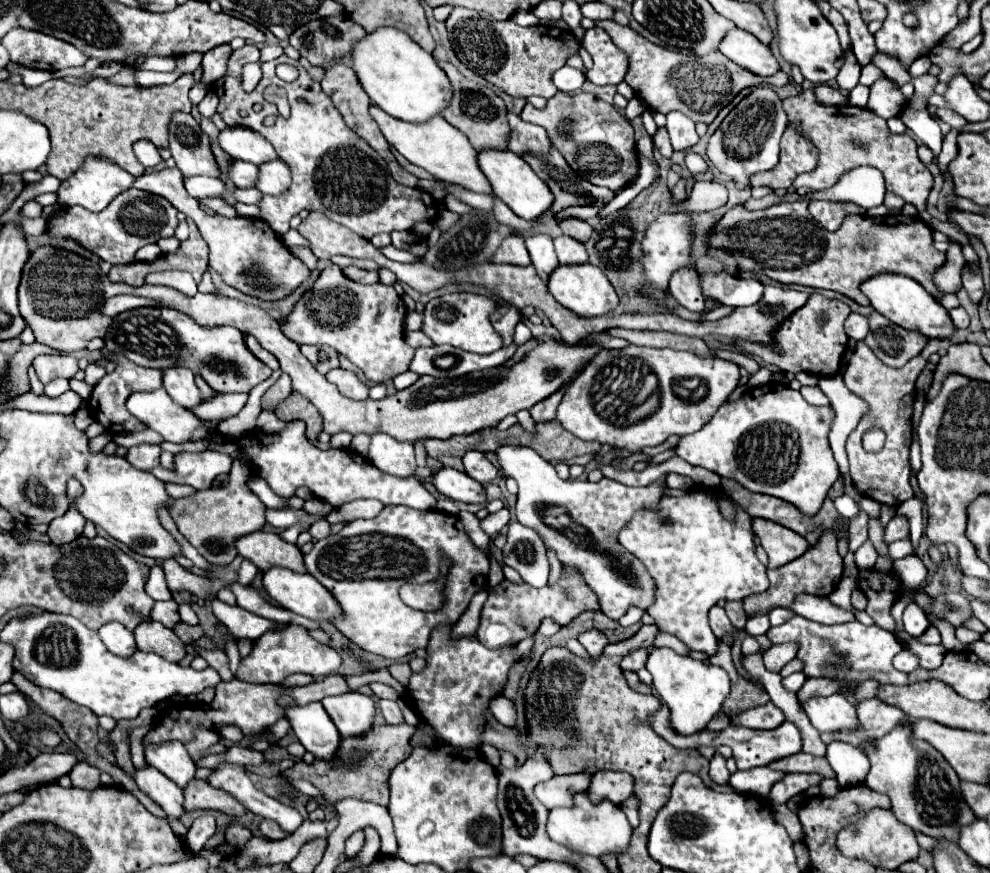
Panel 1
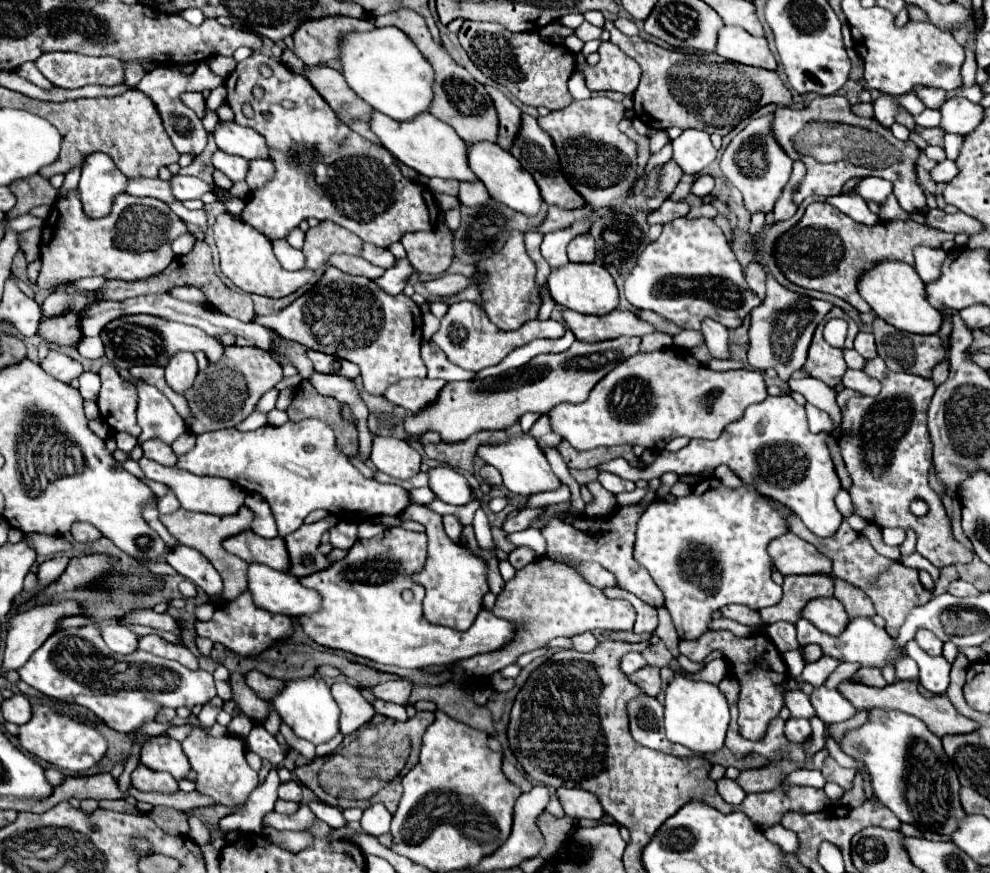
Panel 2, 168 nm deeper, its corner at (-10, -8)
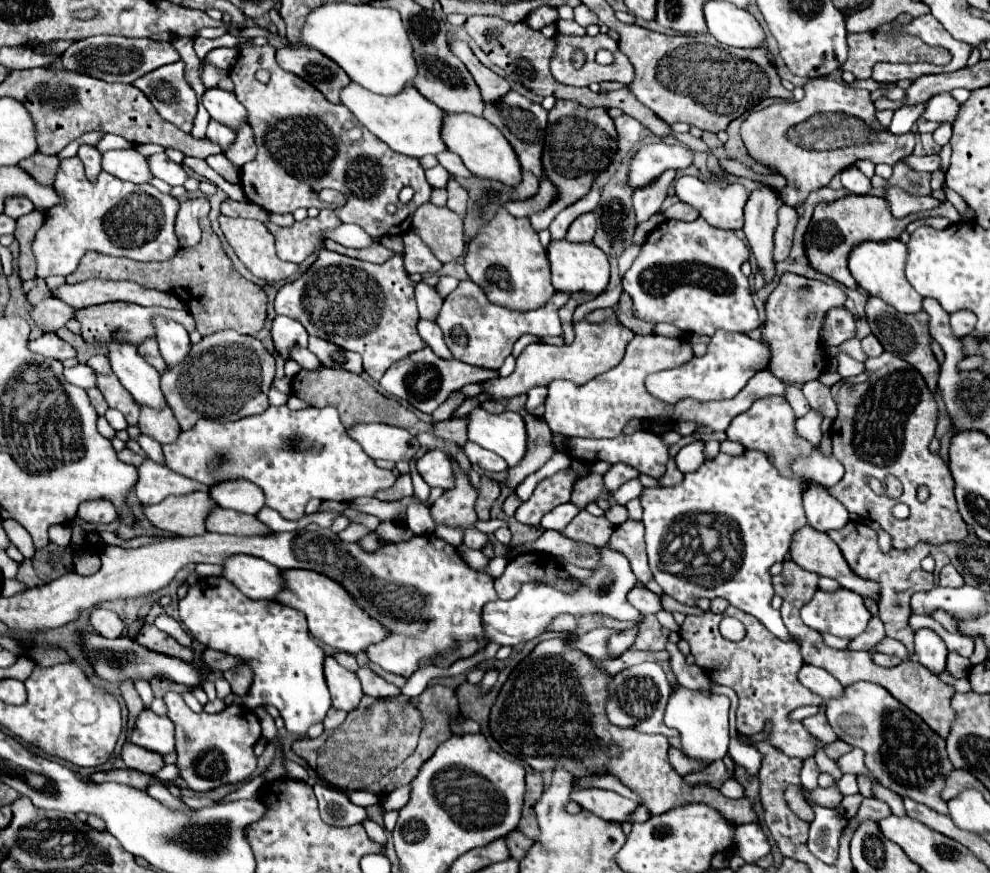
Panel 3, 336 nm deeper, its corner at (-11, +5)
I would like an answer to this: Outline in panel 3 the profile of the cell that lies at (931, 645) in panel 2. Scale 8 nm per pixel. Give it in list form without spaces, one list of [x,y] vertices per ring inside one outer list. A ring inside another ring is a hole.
[[[919,629],[915,633],[915,661],[923,663],[931,673],[941,673],[945,669],[947,659],[947,647],[945,641],[933,631],[933,629]]]

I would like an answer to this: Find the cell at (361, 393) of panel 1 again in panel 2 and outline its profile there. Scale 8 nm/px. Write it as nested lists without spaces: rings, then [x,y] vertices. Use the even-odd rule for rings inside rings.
[[[312,372],[310,384],[314,386],[314,390],[318,394],[336,398],[342,406],[346,406],[352,412],[352,416],[356,418],[356,428],[360,432],[360,460],[366,462],[370,456],[370,444],[372,444],[374,436],[368,430],[368,408],[360,400],[354,382],[346,380],[342,376],[334,376],[334,374]]]

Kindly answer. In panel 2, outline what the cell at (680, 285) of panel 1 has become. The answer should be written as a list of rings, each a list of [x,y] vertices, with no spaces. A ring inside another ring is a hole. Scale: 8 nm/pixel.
[[[706,320],[706,324],[702,324],[702,334],[704,334],[706,346],[708,346],[712,358],[716,358],[716,360],[732,358],[732,350],[728,344],[728,330],[722,328],[722,324],[718,324],[714,320]]]

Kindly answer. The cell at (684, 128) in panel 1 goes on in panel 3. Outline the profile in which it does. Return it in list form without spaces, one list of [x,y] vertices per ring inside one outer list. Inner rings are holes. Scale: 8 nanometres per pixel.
[[[645,145],[641,147],[629,171],[629,185],[633,189],[649,185],[657,179],[665,169],[685,169],[693,163],[693,151],[685,145]]]

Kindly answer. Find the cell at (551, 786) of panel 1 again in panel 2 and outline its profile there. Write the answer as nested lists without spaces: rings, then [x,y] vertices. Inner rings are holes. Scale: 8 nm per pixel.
[[[560,788],[556,790],[558,792],[558,798],[564,806],[564,812],[572,818],[590,818],[590,820],[600,820],[604,818],[604,808],[602,804],[598,802],[598,798],[592,794],[592,792],[586,792],[586,790],[566,790],[566,788]]]

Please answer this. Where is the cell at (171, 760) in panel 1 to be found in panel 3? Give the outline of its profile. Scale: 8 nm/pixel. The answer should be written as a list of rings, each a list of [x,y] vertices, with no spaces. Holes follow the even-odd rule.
[[[143,711],[131,735],[131,743],[147,747],[149,751],[167,755],[175,753],[175,727],[171,719],[159,717],[153,711]]]

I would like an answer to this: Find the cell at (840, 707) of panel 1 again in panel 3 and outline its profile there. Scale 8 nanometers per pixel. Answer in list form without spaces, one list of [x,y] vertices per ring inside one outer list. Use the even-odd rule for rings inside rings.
[[[803,665],[801,671],[799,671],[799,681],[809,689],[813,691],[815,695],[821,695],[821,699],[839,699],[839,695],[843,695],[845,687],[839,685],[839,681],[823,671],[821,667],[815,667],[815,665]]]

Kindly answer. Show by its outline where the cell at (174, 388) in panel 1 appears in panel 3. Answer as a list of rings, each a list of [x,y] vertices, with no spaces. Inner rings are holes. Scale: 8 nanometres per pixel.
[[[157,317],[153,319],[153,323],[157,327],[157,343],[165,363],[167,365],[183,363],[183,359],[187,359],[191,351],[191,341],[187,331],[179,323],[165,317]]]

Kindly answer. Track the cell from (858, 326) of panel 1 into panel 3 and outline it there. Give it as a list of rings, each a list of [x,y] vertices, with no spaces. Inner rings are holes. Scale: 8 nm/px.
[[[873,333],[867,335],[867,337],[861,341],[861,345],[863,345],[863,351],[865,351],[869,357],[877,357],[877,355],[883,353],[883,347],[881,347],[881,343],[875,339]]]

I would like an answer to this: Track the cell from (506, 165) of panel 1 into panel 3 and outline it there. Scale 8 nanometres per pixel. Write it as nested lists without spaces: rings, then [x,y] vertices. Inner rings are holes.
[[[445,113],[443,141],[453,153],[457,153],[463,159],[465,167],[477,177],[495,179],[495,181],[507,183],[509,187],[517,187],[519,179],[523,179],[521,175],[523,169],[519,167],[519,159],[515,159],[515,151],[511,151],[511,145],[507,143],[507,139],[503,139],[501,131],[491,123],[487,123],[483,117],[475,117],[469,113],[467,115]]]

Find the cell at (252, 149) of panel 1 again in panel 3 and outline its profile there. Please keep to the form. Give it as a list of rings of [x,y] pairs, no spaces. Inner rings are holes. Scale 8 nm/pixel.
[[[207,89],[203,95],[203,105],[209,111],[211,119],[231,127],[231,131],[239,131],[243,123],[247,123],[247,109],[237,101],[237,97],[223,89]]]

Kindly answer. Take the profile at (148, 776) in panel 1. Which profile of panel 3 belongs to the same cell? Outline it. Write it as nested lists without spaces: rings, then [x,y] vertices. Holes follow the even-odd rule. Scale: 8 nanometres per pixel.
[[[125,743],[123,745],[121,757],[123,757],[123,761],[125,761],[125,765],[129,769],[135,769],[135,771],[141,771],[141,773],[149,773],[149,775],[155,775],[165,765],[161,755],[157,755],[157,753],[149,751],[149,749],[137,747],[133,743]]]

